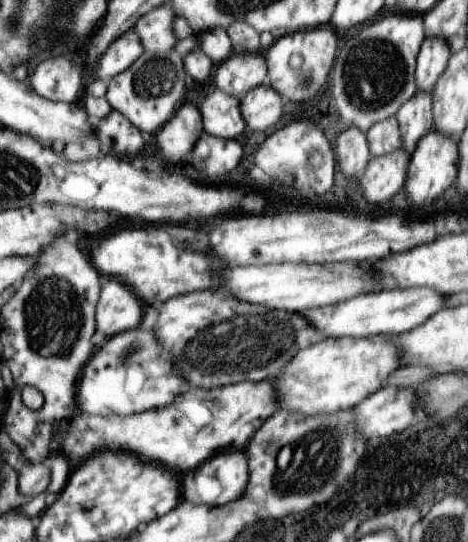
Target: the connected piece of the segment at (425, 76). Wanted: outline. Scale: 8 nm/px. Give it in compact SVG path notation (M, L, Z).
M442 37L423 39L420 51L415 59L414 85L415 91L431 91L444 73L447 59L451 53Z

